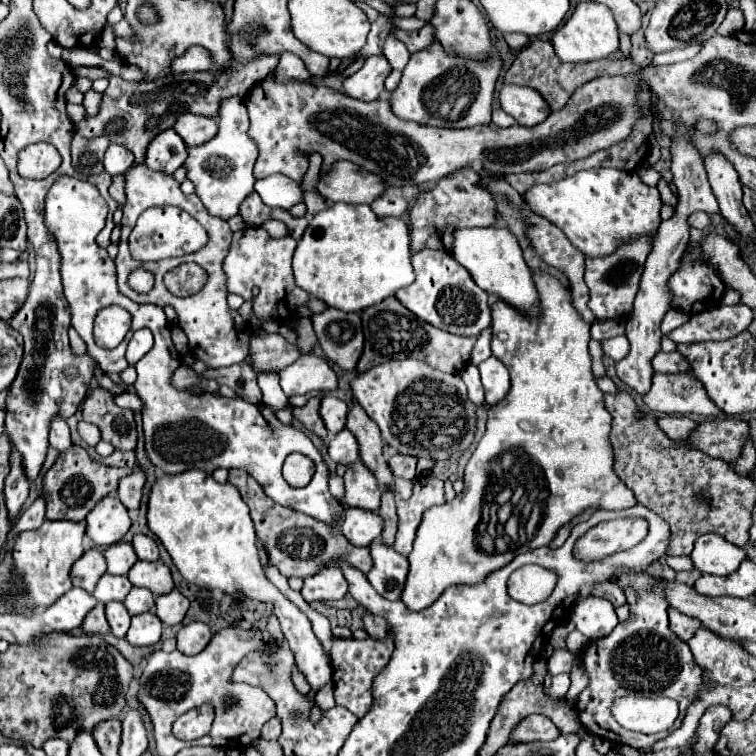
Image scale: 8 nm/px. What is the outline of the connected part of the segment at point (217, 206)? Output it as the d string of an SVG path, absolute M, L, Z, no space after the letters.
M241 96L225 98L220 102L219 132L213 140L189 148L187 156L187 178L197 186L197 196L205 204L207 212L211 216L219 216L223 220L229 220L239 212L239 204L253 192L255 176L253 176L253 164L257 160L257 146L249 138L249 116L247 108Z

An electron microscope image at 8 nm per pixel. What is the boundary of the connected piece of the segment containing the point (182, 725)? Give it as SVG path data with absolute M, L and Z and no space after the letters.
M199 706L189 712L185 712L181 718L175 720L173 724L173 734L179 740L197 740L205 736L211 730L213 722L213 708L211 706Z

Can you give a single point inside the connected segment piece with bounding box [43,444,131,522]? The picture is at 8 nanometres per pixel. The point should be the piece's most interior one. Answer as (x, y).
(74, 485)

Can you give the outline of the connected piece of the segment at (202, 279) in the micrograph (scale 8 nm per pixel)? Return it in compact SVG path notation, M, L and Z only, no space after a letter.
M189 262L167 272L163 282L173 296L191 296L191 294L197 294L205 286L207 274L201 266Z

